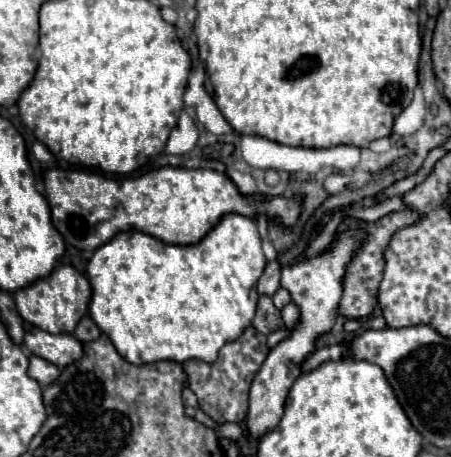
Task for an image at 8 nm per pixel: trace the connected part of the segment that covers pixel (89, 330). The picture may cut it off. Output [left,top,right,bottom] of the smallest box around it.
[73,316,101,342]

